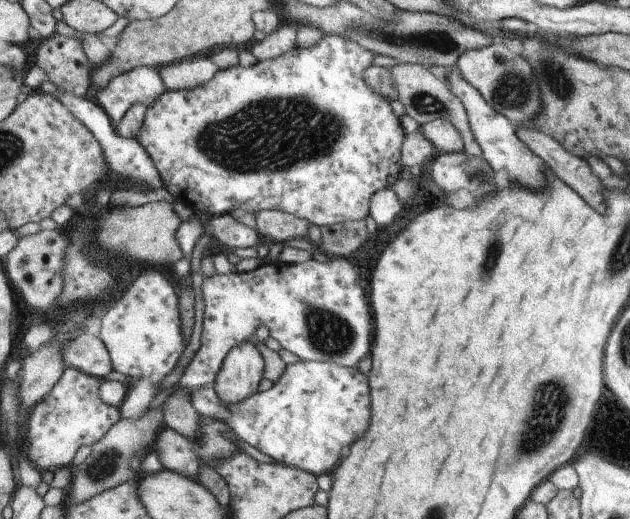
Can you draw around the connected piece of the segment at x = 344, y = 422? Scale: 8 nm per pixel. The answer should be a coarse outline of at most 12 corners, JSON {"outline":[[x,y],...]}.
{"outline":[[288,364],[271,389],[191,404],[276,462],[330,472],[372,424],[368,376]]}

